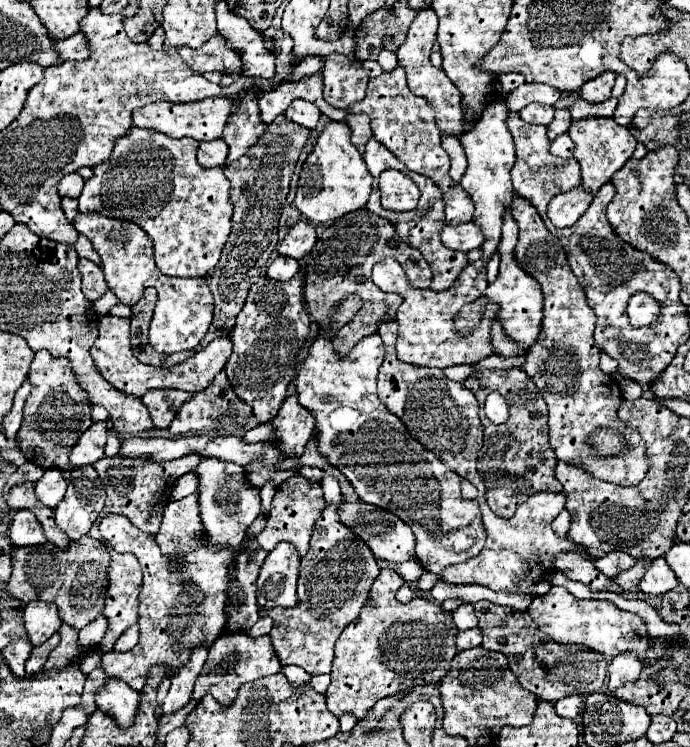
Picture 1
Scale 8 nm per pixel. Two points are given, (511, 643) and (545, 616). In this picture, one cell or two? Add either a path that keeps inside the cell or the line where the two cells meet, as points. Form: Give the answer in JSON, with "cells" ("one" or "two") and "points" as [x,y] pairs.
{"cells":"two","points":[[537,627],[540,632],[549,636],[558,644],[583,644],[590,648],[590,650],[595,650],[608,658]]}

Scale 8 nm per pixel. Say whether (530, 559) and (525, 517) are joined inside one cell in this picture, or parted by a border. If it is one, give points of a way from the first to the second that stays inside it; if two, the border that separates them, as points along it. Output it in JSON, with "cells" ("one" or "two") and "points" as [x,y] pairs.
{"cells":"one","points":[[520,538]]}

